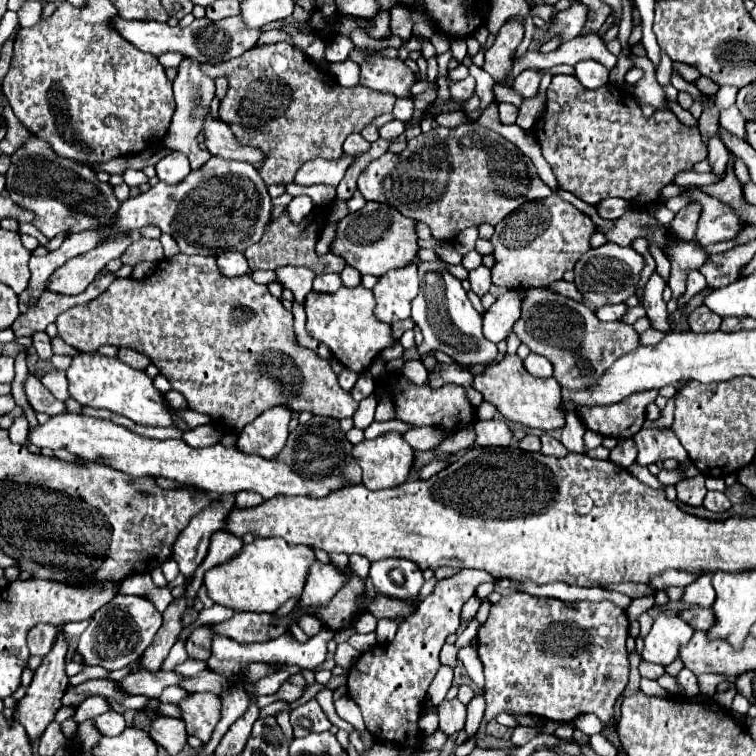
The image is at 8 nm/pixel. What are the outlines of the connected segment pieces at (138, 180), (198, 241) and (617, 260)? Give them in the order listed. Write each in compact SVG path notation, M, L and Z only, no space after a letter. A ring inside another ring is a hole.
M127 169L127 171L123 173L123 177L125 177L125 183L127 183L129 187L137 187L137 185L141 185L141 183L147 183L147 175L145 175L143 171Z
M211 157L201 169L191 171L185 181L165 185L159 181L147 193L129 197L117 209L109 229L131 231L157 225L173 235L185 255L221 255L229 249L245 251L261 239L263 227L271 221L271 197L257 169L245 161L225 161ZM267 203L267 205L265 205Z
M607 243L597 249L589 249L589 253L585 253L581 261L577 261L573 269L575 285L577 285L577 291L583 295L583 303L589 303L591 307L623 303L635 295L643 267L645 267L645 257L637 253L633 247L621 247L615 243Z

